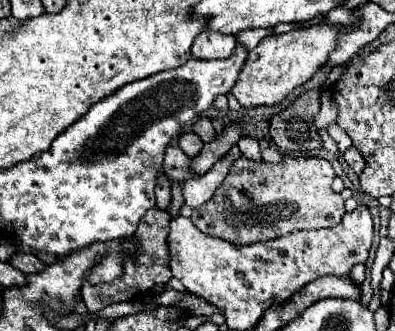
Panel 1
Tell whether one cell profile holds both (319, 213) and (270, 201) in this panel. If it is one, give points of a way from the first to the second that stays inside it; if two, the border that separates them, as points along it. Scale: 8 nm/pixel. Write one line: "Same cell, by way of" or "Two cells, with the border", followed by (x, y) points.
Same cell, by way of (296, 196)

